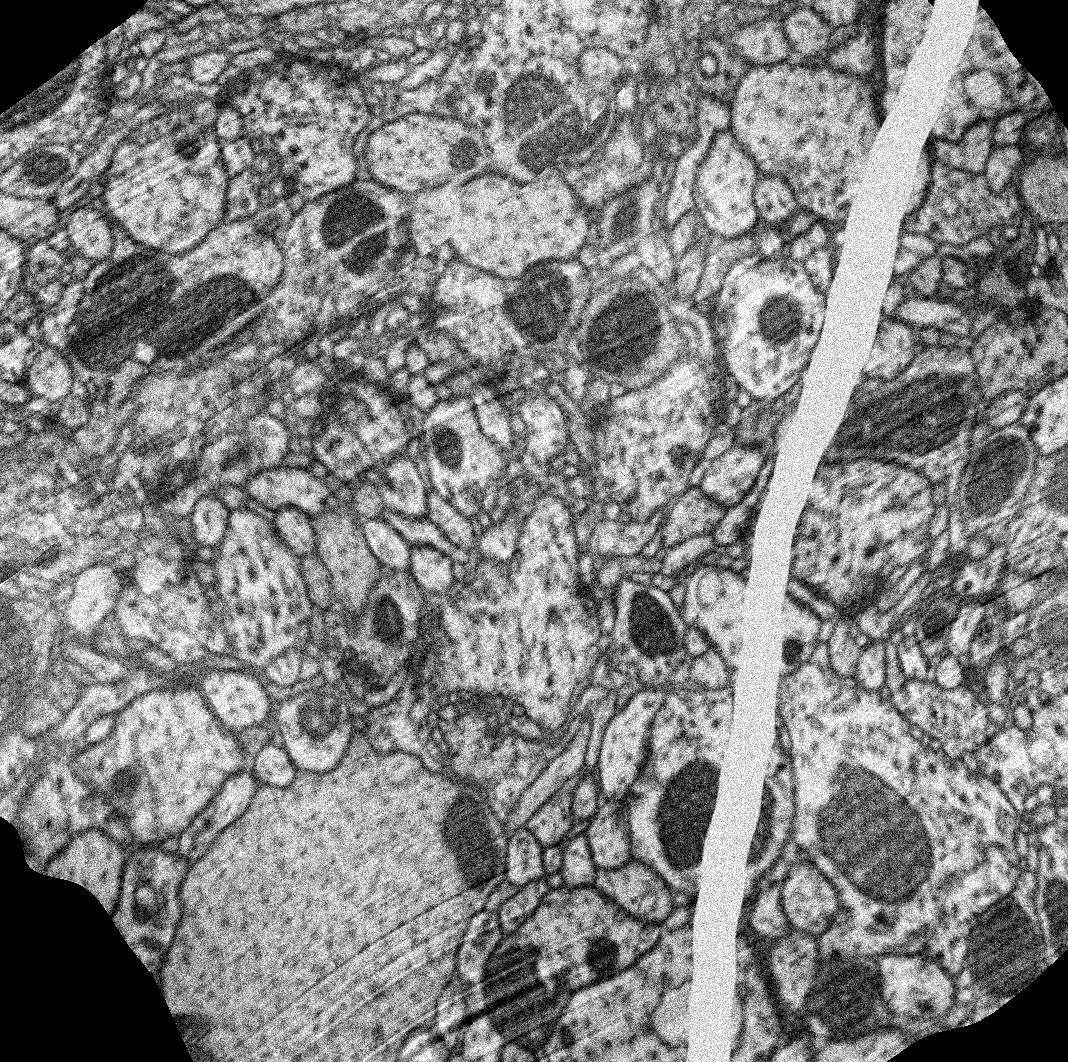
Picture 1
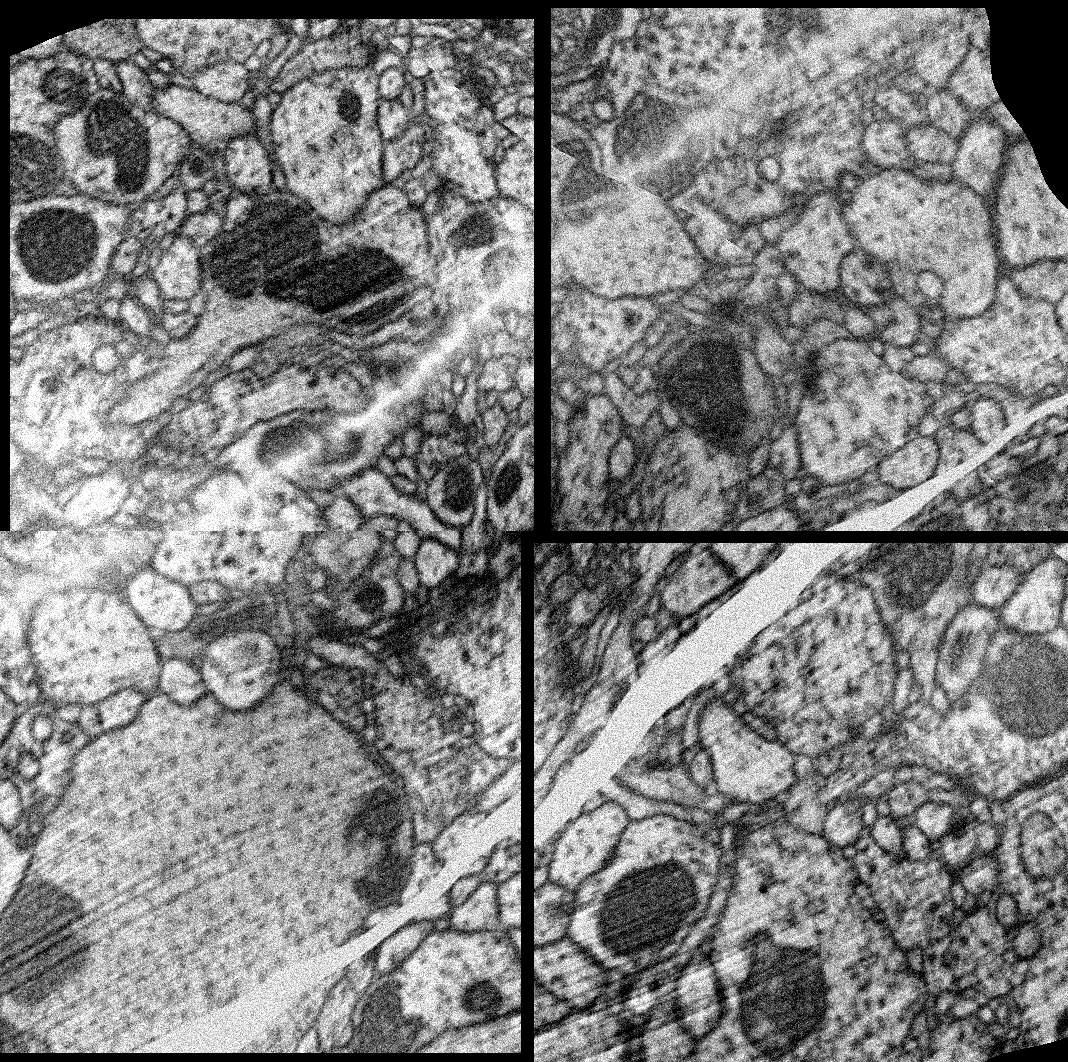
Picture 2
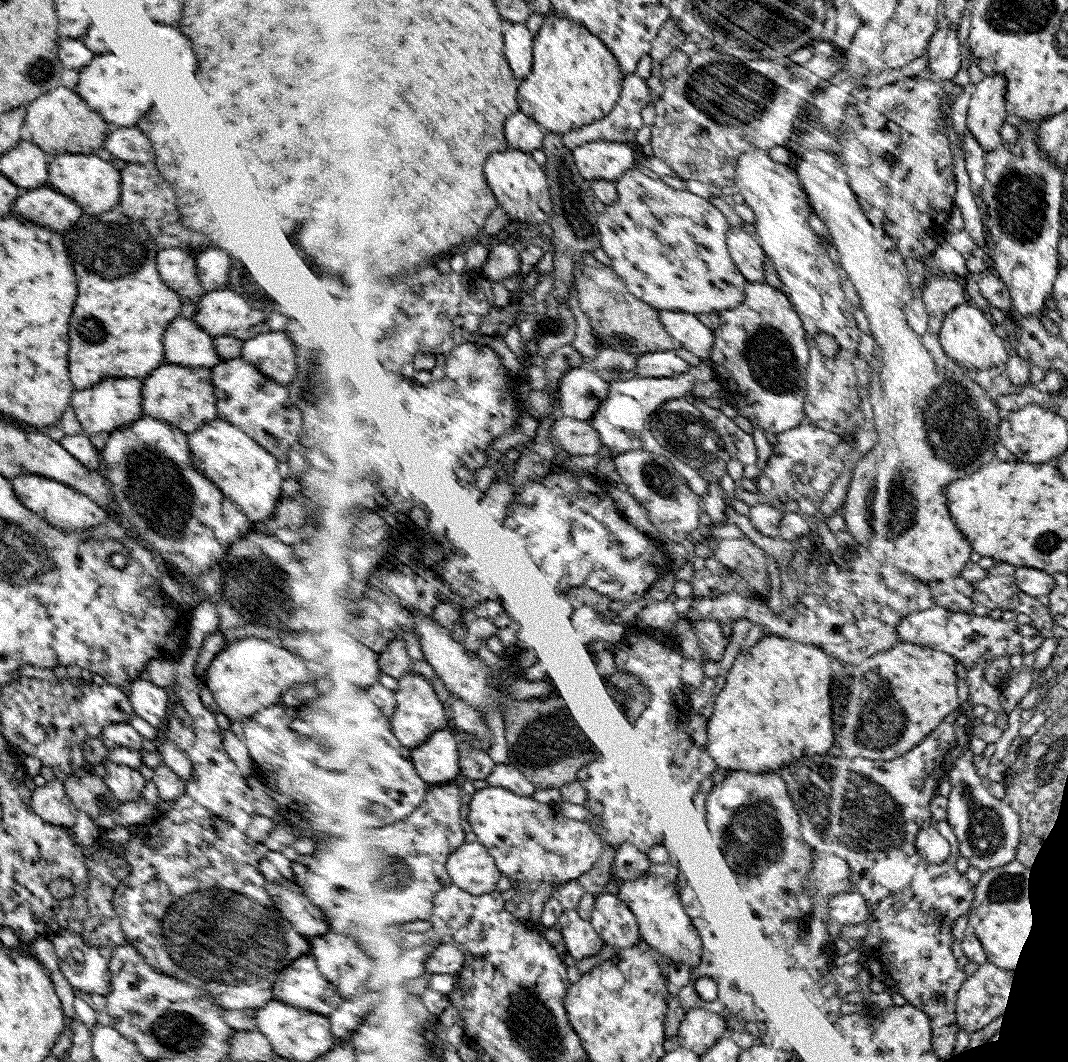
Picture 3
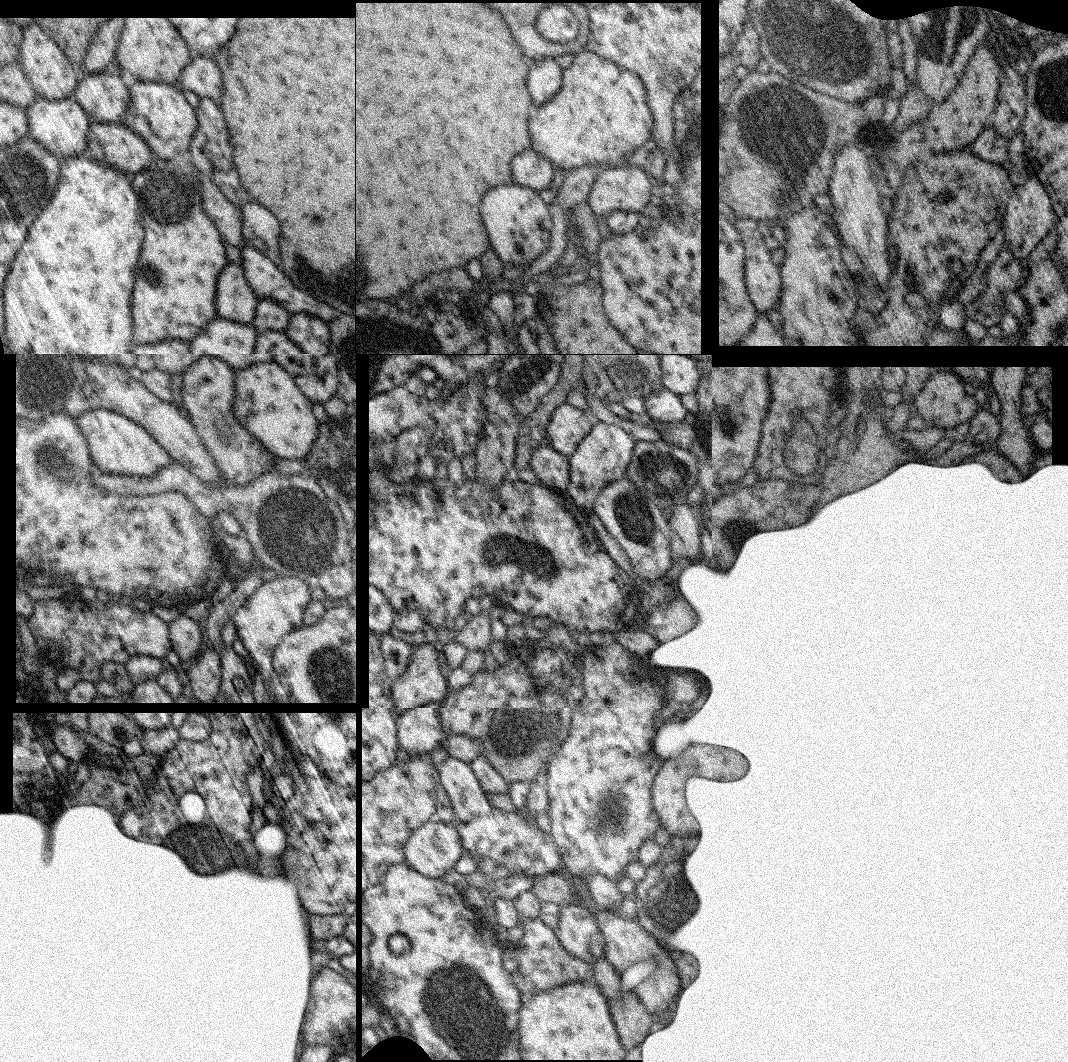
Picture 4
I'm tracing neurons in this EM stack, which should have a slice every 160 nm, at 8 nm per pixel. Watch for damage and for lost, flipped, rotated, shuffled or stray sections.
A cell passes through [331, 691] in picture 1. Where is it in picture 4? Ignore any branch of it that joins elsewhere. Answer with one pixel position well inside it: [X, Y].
[518, 224]

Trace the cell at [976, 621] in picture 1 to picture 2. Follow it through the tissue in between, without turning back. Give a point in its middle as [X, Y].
[933, 821]

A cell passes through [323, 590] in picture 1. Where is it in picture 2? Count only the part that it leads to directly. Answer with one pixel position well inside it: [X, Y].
[210, 873]

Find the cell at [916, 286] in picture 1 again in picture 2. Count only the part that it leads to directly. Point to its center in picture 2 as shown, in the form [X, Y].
[1016, 411]

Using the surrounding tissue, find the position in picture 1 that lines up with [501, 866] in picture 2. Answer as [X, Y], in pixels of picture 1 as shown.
[577, 822]

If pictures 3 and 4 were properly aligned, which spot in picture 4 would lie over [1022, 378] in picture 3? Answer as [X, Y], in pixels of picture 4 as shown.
[987, 433]

